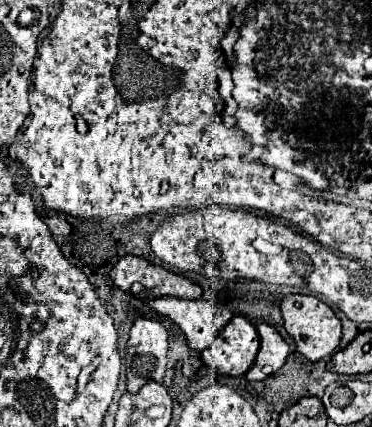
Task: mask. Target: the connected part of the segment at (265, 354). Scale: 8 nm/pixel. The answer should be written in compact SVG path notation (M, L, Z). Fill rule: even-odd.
M263 323L257 327L257 331L261 335L261 347L259 347L255 363L245 373L249 381L261 381L269 377L271 373L279 371L289 355L289 345L283 341L283 337L277 333L275 327Z

